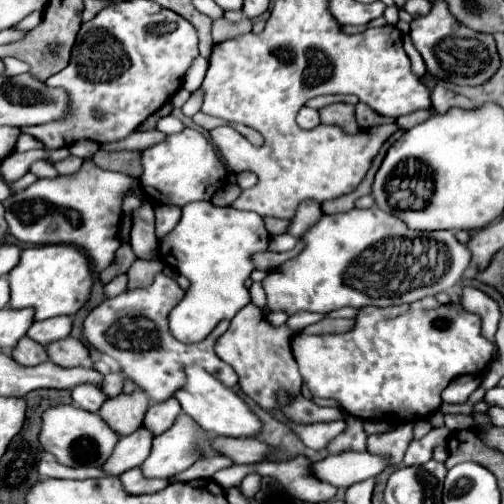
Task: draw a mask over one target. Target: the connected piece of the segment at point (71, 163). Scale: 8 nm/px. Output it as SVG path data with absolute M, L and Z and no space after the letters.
M69 156L69 158L65 158L63 162L57 162L55 168L59 170L59 174L67 176L67 174L77 174L79 168L81 168L81 164L83 164L83 162L81 162L77 156Z

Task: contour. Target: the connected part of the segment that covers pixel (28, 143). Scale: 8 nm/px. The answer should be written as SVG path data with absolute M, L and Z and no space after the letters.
M21 133L17 140L15 151L25 152L33 149L43 149L43 148L44 145L42 142L40 142L31 135Z

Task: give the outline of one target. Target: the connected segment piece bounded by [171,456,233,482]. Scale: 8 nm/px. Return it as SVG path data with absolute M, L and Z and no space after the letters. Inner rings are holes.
M215 456L215 458L199 458L195 462L195 466L189 466L189 470L179 472L177 476L171 476L171 482L185 482L185 480L195 480L195 478L209 478L213 476L217 470L231 466L233 462L229 458L223 456Z

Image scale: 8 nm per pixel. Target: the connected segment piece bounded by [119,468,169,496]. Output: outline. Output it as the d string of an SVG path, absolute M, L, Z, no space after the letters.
M131 468L127 472L123 472L119 476L119 480L123 482L123 488L127 490L127 494L151 494L151 492L159 492L163 490L169 482L167 480L147 480L143 478L139 468Z

